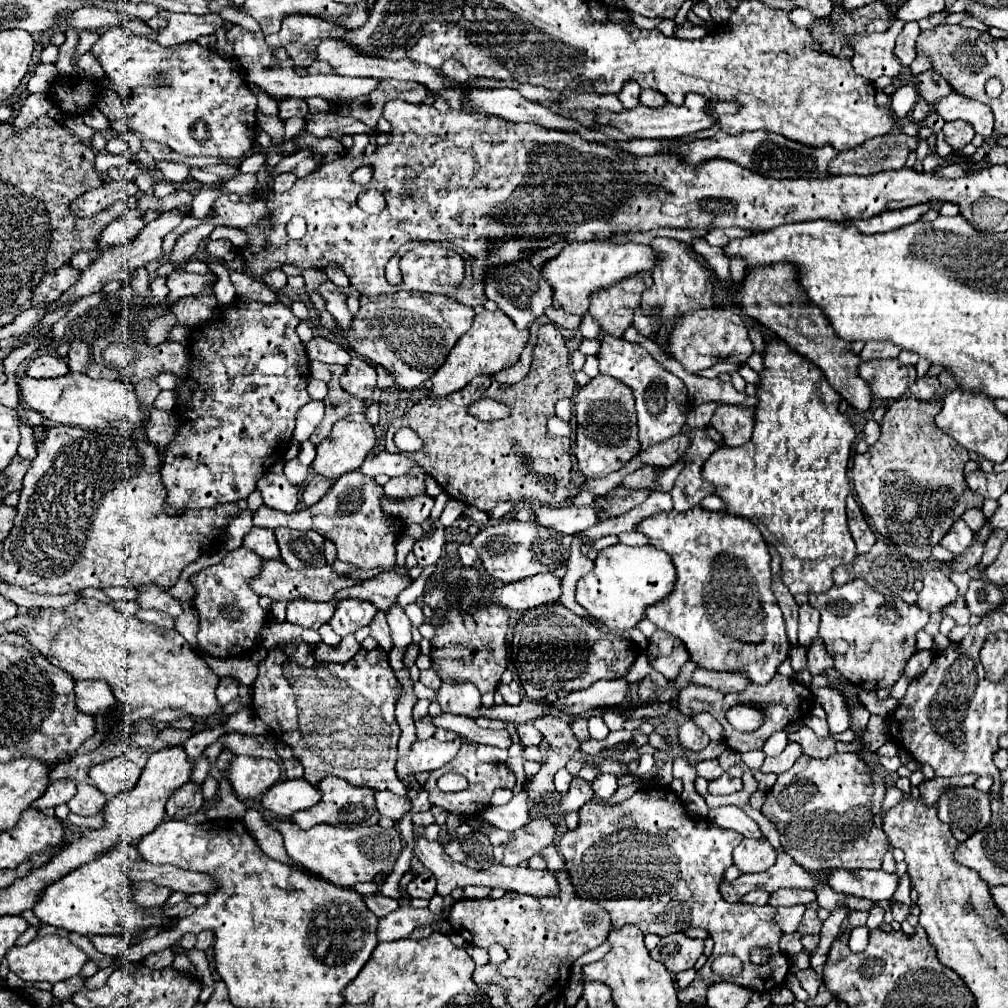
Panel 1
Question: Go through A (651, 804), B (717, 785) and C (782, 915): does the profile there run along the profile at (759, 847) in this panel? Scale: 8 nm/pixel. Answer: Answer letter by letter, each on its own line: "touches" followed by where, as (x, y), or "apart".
A: touches (732, 851)
B: apart
C: apart

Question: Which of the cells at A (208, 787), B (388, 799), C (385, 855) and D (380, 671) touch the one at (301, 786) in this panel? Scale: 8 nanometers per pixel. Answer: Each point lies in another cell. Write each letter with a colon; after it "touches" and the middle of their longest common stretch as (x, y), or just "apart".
A: apart
B: apart
C: touches (278, 816)
D: touches (309, 781)

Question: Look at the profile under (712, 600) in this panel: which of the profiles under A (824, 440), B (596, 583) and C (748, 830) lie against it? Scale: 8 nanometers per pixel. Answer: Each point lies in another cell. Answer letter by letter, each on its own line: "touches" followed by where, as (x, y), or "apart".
A: touches (753, 522)
B: touches (675, 574)
C: apart

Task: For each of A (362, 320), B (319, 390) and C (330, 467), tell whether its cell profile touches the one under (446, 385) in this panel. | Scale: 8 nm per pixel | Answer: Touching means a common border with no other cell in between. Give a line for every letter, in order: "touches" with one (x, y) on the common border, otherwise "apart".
A: touches (452, 347)
B: apart
C: apart

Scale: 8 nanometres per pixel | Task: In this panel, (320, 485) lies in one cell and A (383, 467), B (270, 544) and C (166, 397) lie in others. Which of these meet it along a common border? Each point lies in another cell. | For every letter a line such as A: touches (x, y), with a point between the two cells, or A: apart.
A: apart
B: apart
C: apart

